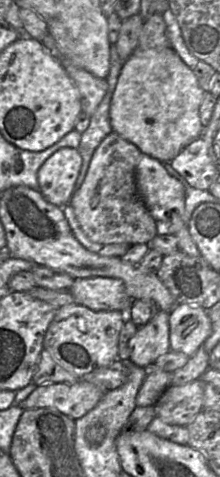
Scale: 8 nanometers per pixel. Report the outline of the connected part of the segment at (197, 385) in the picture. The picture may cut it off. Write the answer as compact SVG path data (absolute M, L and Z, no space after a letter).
M201 379L185 385L171 385L156 402L156 417L170 425L187 426L203 410L204 383Z

